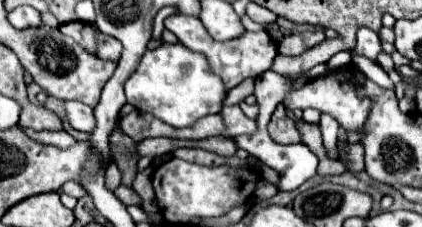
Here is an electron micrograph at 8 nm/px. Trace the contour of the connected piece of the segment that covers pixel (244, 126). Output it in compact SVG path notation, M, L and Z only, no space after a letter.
M238 105L222 107L220 115L222 115L224 125L226 125L222 135L226 135L226 137L236 137L236 135L244 135L244 133L252 135L256 131L256 121L248 119Z

